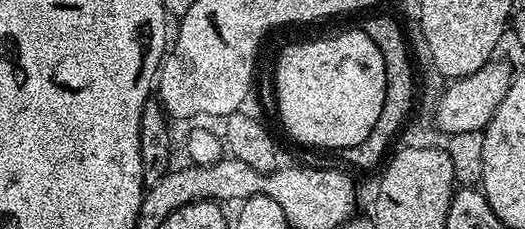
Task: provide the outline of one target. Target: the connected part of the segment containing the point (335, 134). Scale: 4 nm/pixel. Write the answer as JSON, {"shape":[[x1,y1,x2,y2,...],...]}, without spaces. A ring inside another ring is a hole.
{"shape":[[364,29,357,31,345,31,342,35,333,35,330,39,309,39,306,43,293,43,290,47,285,47,277,55,277,68,271,71,274,89,277,94,277,115,281,123,285,126,285,131,297,143,306,143,309,147,330,147,333,151,344,152,351,145,359,145,367,133,375,125,375,120,379,117,379,112,383,109,383,101,387,97,387,69,383,69,383,53,379,53,375,41,367,37]]}

